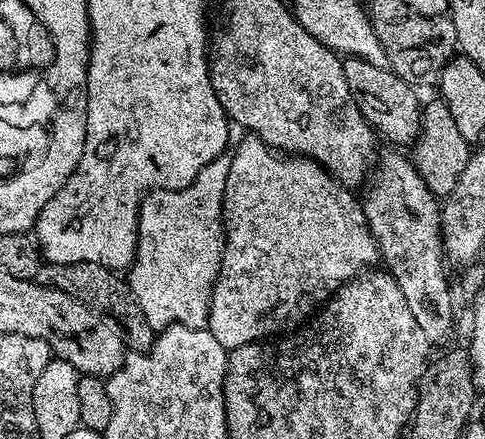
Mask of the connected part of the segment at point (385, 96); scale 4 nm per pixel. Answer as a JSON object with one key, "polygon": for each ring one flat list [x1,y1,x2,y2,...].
{"polygon":[[345,57,343,61,343,75,347,75,347,87,349,88,356,108,363,114,373,129,380,136,382,133,389,140,389,143,392,143,394,146,412,146,413,142,421,134,421,116,423,114,422,98,417,98,417,93,413,90,416,88,410,82,398,77,392,69,388,67,375,67,375,63,364,61,361,57]]}

